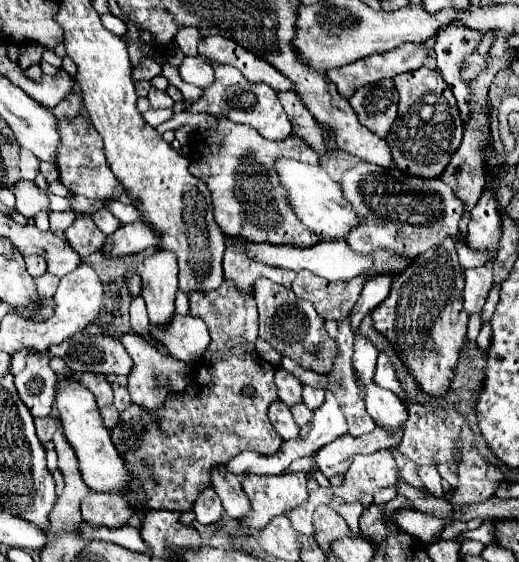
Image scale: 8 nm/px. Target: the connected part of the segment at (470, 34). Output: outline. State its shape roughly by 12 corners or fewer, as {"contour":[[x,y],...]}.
{"contour":[[454,20],[436,34],[438,72],[458,100],[462,122],[474,114],[474,90],[462,62],[482,32]]}

